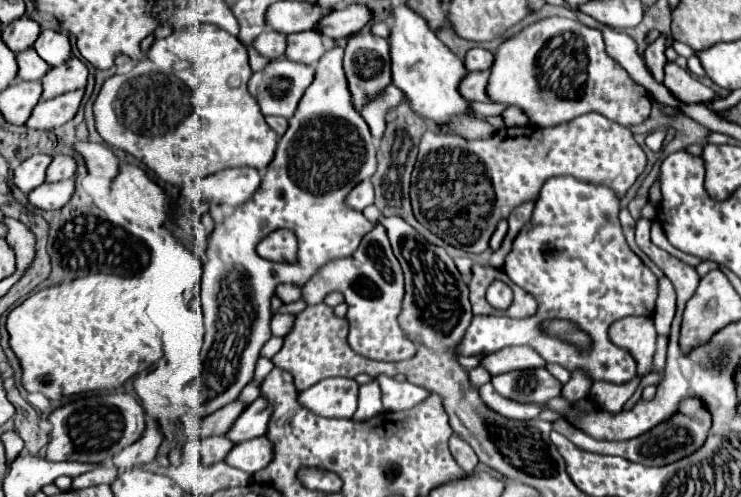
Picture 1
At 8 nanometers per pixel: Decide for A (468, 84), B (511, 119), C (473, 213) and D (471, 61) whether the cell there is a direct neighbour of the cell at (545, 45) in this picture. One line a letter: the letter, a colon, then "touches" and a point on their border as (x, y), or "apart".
A: touches (486, 87)
B: touches (521, 111)
C: touches (582, 115)
D: touches (493, 61)

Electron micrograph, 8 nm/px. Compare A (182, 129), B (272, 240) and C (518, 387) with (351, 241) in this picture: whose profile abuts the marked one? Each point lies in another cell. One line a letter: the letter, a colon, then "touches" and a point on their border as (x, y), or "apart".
A: touches (273, 157)
B: touches (279, 261)
C: apart

